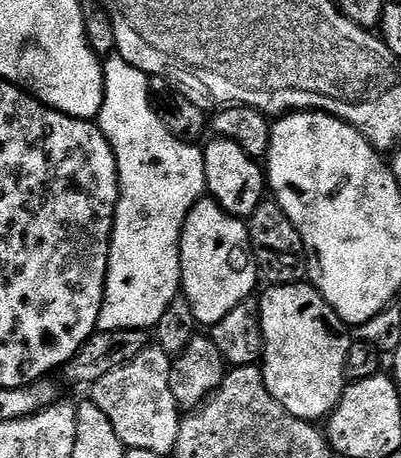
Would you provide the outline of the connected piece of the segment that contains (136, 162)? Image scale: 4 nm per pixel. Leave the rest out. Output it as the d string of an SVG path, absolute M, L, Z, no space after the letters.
M114 52L104 59L105 95L95 122L111 144L117 161L117 211L113 239L109 242L109 267L105 299L99 312L98 330L152 331L159 316L179 297L181 290L181 233L196 202L206 197L205 152L200 145L181 142L159 120L151 101L151 78Z

